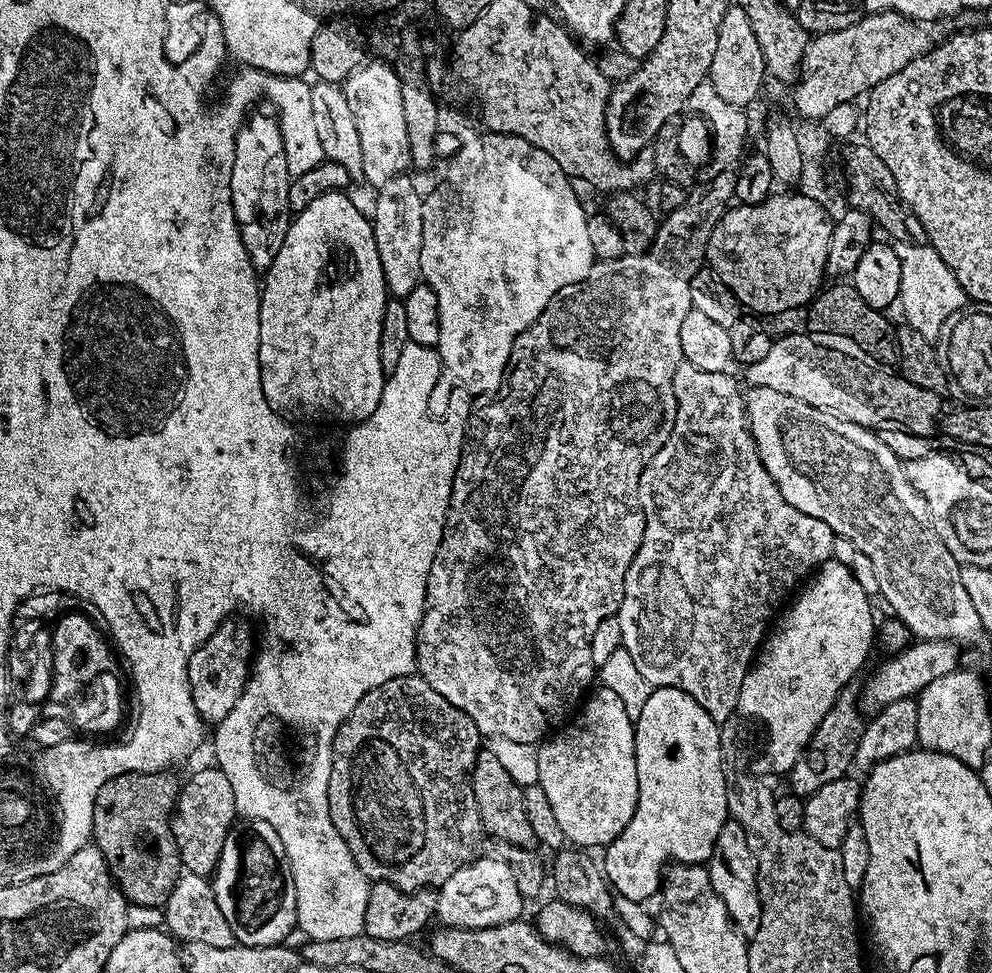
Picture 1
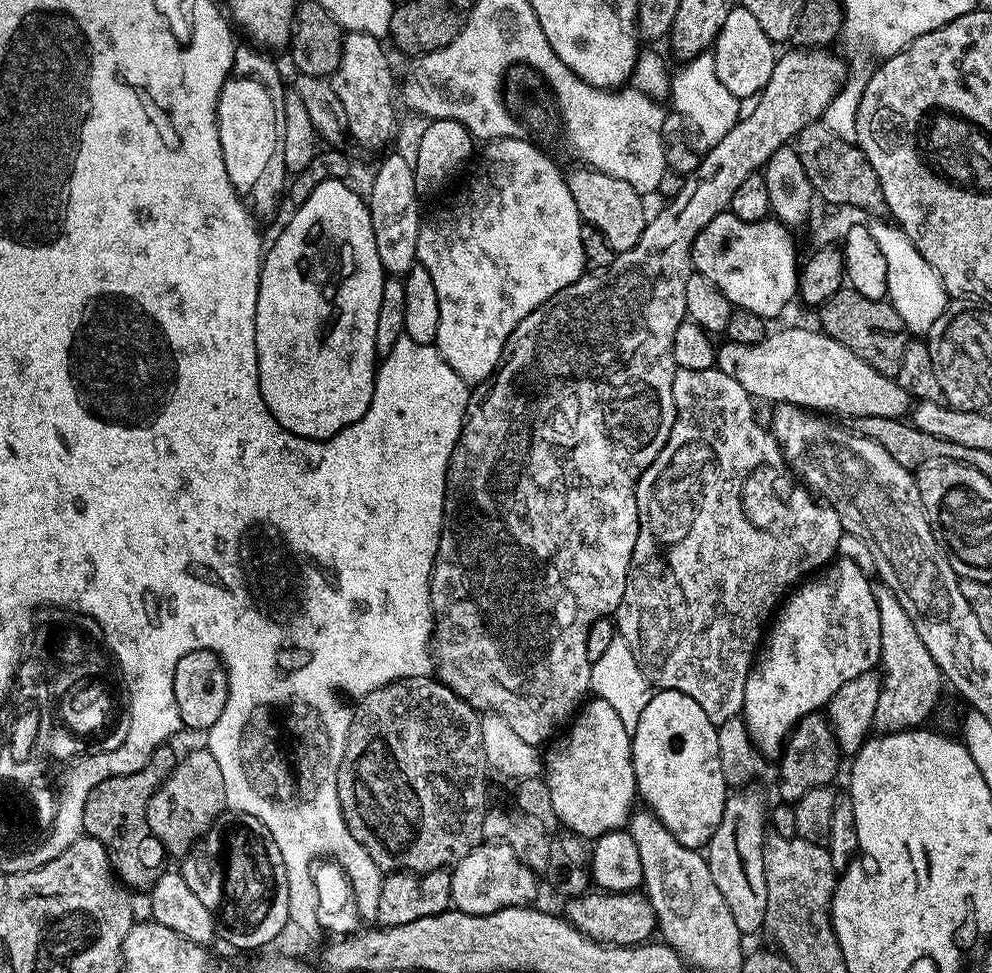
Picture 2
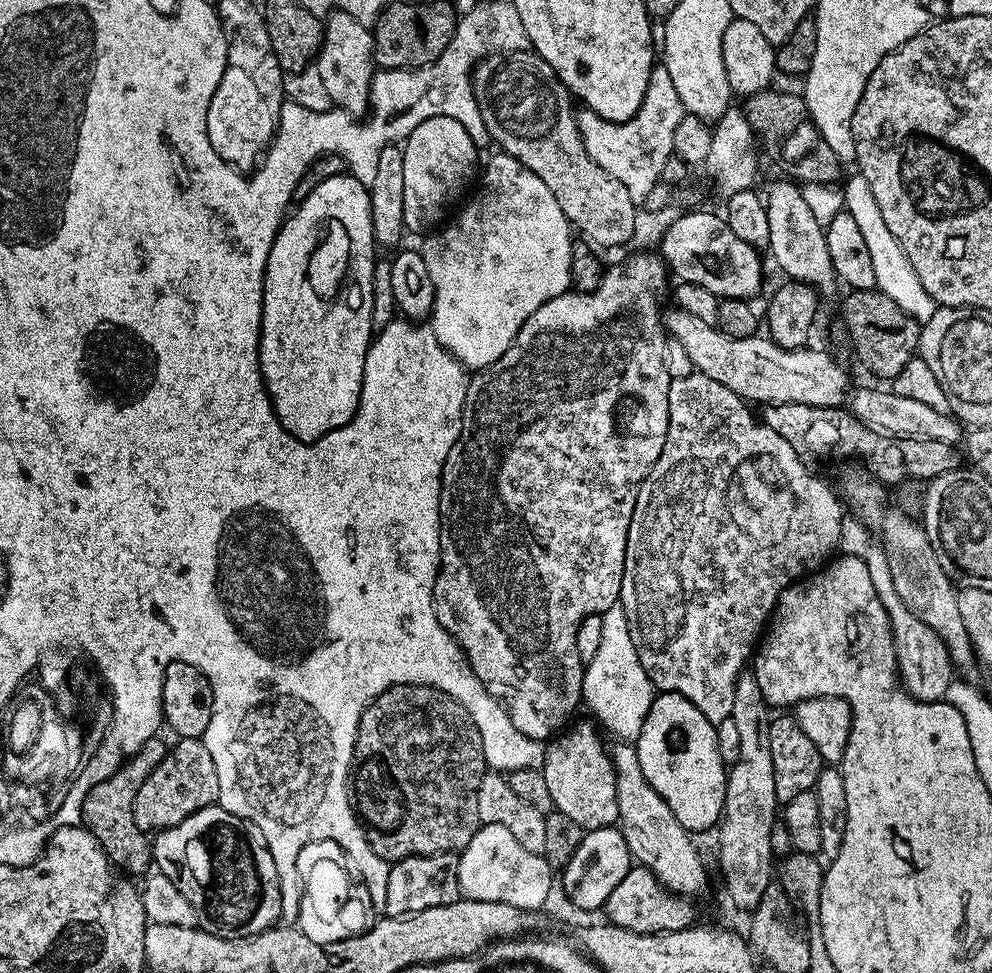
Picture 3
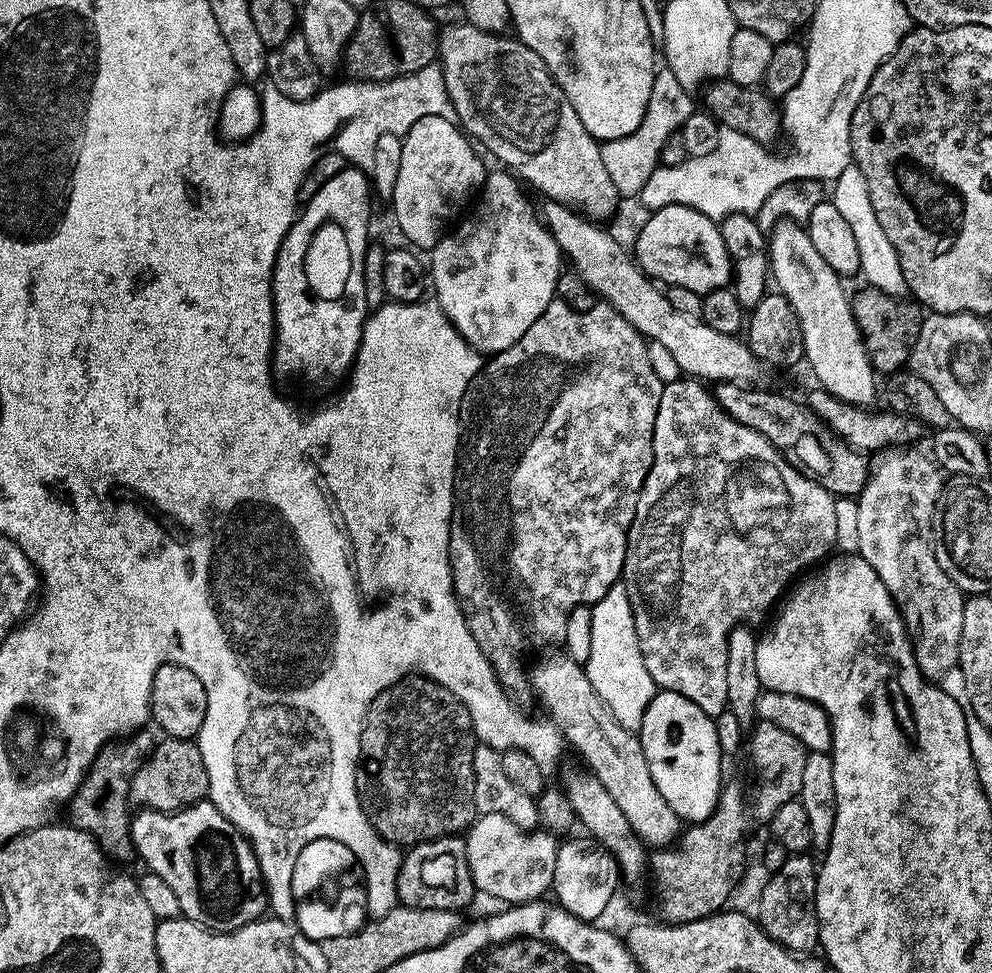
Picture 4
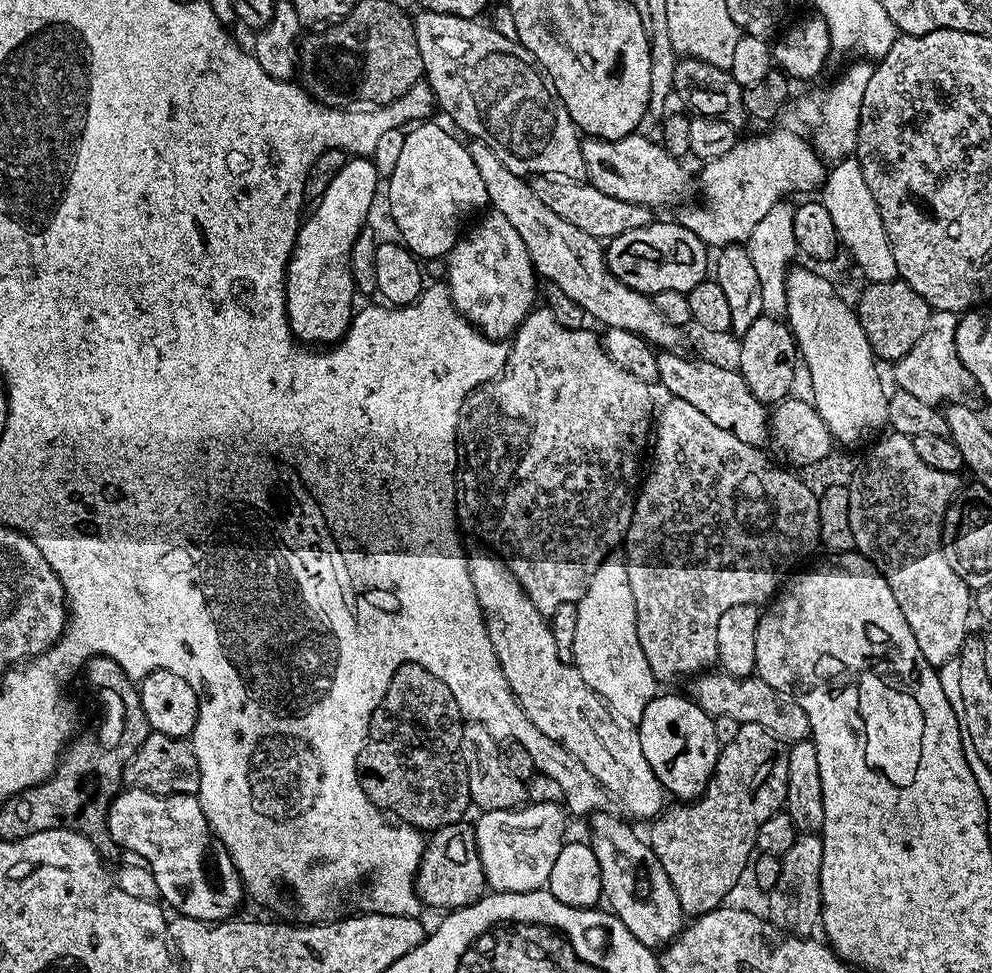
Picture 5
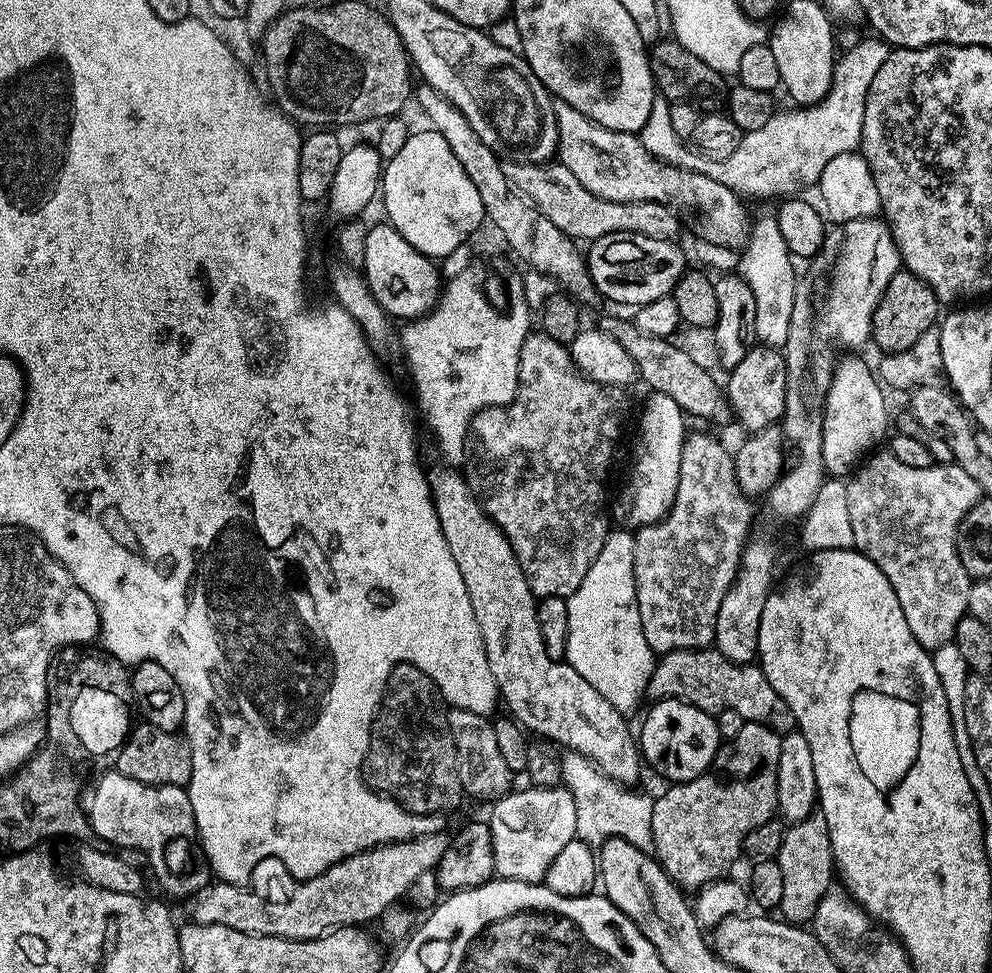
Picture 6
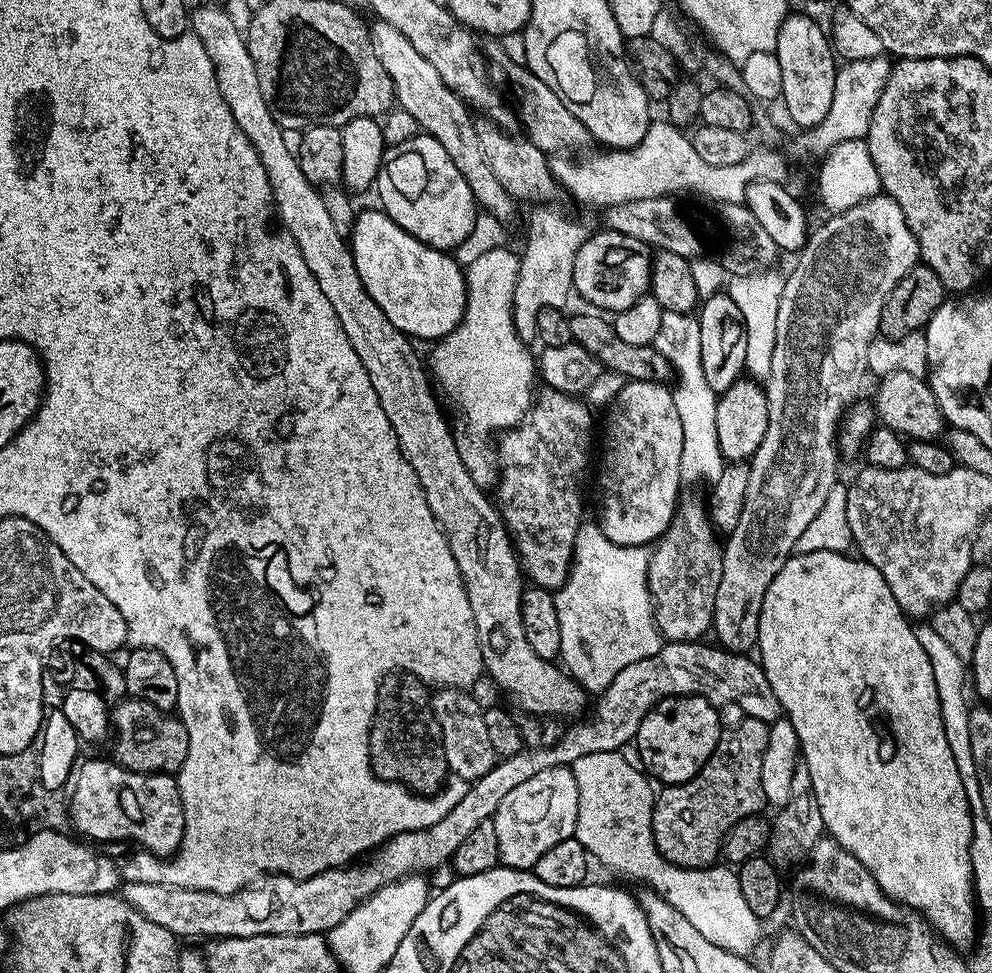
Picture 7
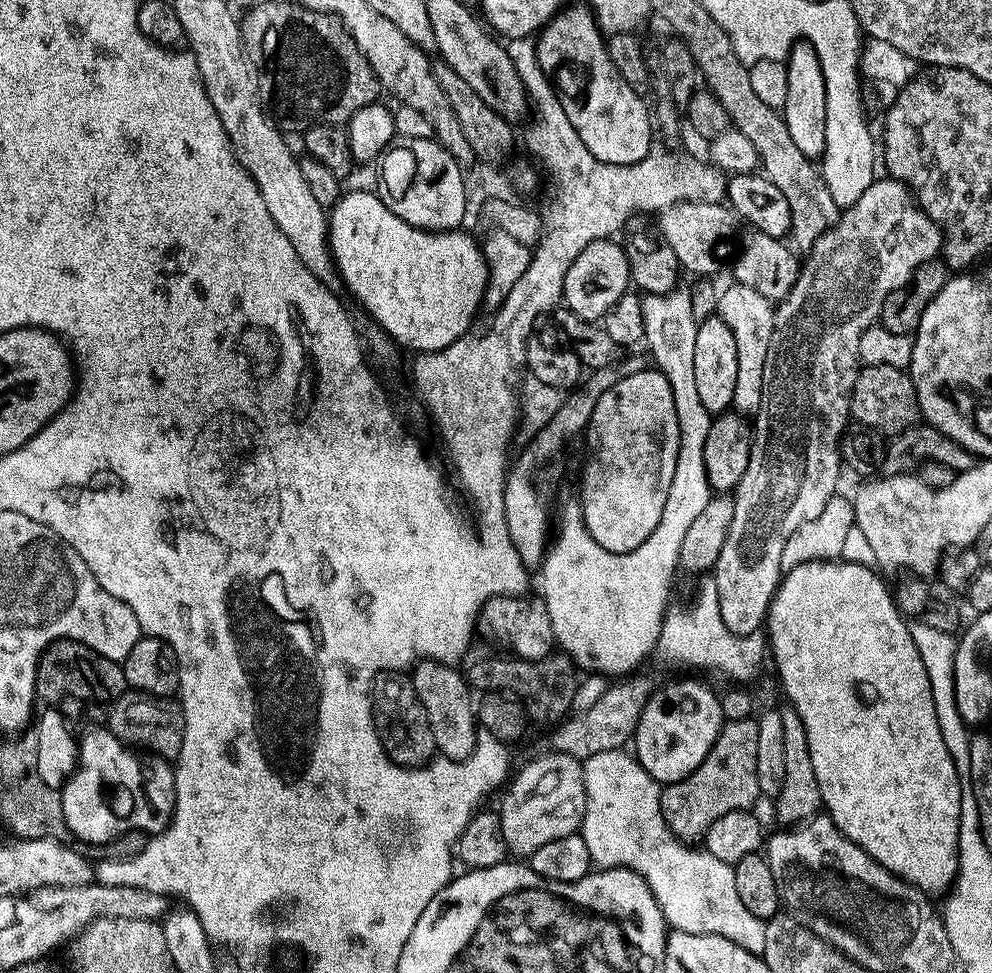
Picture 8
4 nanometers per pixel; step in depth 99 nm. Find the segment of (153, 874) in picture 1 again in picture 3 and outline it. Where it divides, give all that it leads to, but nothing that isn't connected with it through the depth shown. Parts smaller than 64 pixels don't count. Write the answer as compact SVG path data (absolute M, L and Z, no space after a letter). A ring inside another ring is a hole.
M160 739L147 740L142 746L142 750L135 756L125 759L123 766L114 774L110 774L110 778L106 778L106 782L96 782L95 786L82 797L81 804L84 805L81 806L80 812L84 815L83 827L87 828L89 834L100 843L102 850L113 865L124 874L144 871L147 873L154 864L152 845L146 833L134 822L132 803L136 797L138 786L142 786L142 782L146 782L146 778L154 770L154 766L158 766L162 762L162 758L170 755L169 741Z

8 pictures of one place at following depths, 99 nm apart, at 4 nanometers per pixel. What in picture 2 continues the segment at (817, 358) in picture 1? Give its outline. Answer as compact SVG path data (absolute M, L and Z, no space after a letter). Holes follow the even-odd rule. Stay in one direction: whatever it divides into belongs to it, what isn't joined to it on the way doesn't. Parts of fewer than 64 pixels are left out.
M787 326L776 330L773 336L772 333L765 335L764 340L757 344L721 343L716 353L715 367L719 368L722 374L730 374L730 378L734 378L734 382L738 382L738 386L742 386L742 390L746 390L749 396L757 401L772 400L773 405L796 404L800 408L815 410L820 414L831 414L833 417L877 416L898 420L909 415L909 394L896 384L893 377L884 376L874 370L872 364L867 364L863 358L854 354L854 350L842 346L842 342L830 338L824 331L812 331L811 327Z

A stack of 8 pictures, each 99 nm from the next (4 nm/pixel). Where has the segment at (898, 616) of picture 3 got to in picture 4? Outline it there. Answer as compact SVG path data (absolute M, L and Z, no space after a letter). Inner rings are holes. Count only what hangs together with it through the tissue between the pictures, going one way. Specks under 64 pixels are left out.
M889 446L877 453L870 464L868 481L856 500L858 506L858 555L882 578L886 590L897 605L902 606L904 626L912 649L916 655L916 665L928 680L938 682L951 668L960 662L962 642L962 610L965 593L938 566L936 557L936 537L932 535L932 523L936 517L936 503L946 483L941 469L931 455L915 452L912 446Z

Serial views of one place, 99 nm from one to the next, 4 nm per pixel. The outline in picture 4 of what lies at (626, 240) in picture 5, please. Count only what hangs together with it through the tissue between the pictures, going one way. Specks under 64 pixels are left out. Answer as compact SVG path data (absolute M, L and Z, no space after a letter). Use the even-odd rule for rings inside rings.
M686 205L663 206L648 217L644 229L636 236L636 252L634 248L634 259L648 277L664 286L686 286L686 290L701 294L731 285L734 275L732 255L726 250L717 221Z

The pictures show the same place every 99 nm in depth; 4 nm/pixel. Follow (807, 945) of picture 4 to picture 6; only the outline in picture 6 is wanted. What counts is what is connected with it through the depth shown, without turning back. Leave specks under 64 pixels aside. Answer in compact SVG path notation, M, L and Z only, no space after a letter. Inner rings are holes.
M814 810L806 818L789 823L784 830L780 853L774 858L782 870L782 902L778 909L779 915L787 923L807 925L818 902L834 882L830 830L826 826L824 813Z

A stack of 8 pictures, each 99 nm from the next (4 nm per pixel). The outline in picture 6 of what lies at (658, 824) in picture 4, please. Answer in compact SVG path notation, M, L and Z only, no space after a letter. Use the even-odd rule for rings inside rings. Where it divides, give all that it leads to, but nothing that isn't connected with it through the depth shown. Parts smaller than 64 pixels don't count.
M455 467L427 469L428 488L432 492L434 514L440 523L440 535L446 538L450 554L454 554L456 568L462 570L466 590L470 594L470 606L474 606L472 617L478 618L482 630L482 642L486 646L486 662L494 682L499 699L509 708L517 724L523 724L529 733L550 740L567 751L582 754L592 761L600 771L607 773L612 780L625 786L635 785L642 768L642 753L638 747L637 737L628 729L625 713L620 712L578 670L574 670L564 660L555 660L546 654L546 642L542 640L542 630L536 617L537 598L533 596L522 567L515 558L510 542L504 536L501 525L495 524L484 513L484 507L476 500L476 495Z

